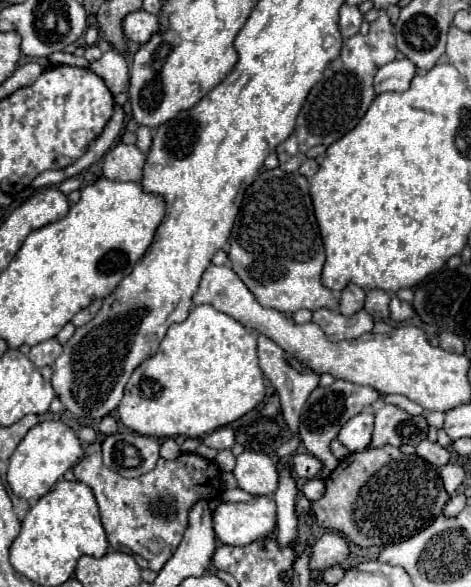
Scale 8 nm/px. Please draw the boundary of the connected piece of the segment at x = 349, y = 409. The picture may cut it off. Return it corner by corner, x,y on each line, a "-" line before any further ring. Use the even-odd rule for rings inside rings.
336,379
330,387
316,387
308,401
304,403
304,409
302,409
302,417
300,417
300,439
302,439
302,445
316,457
322,461
322,477
326,479
328,473
332,473
332,469
336,469
338,465
338,459
332,455
330,451
330,441
338,435
338,431
342,429
342,425
358,415
364,407
372,405
376,399
378,399
378,391
372,389
372,387
362,387
362,385
356,385
356,383
350,383
350,381
342,381
342,379

